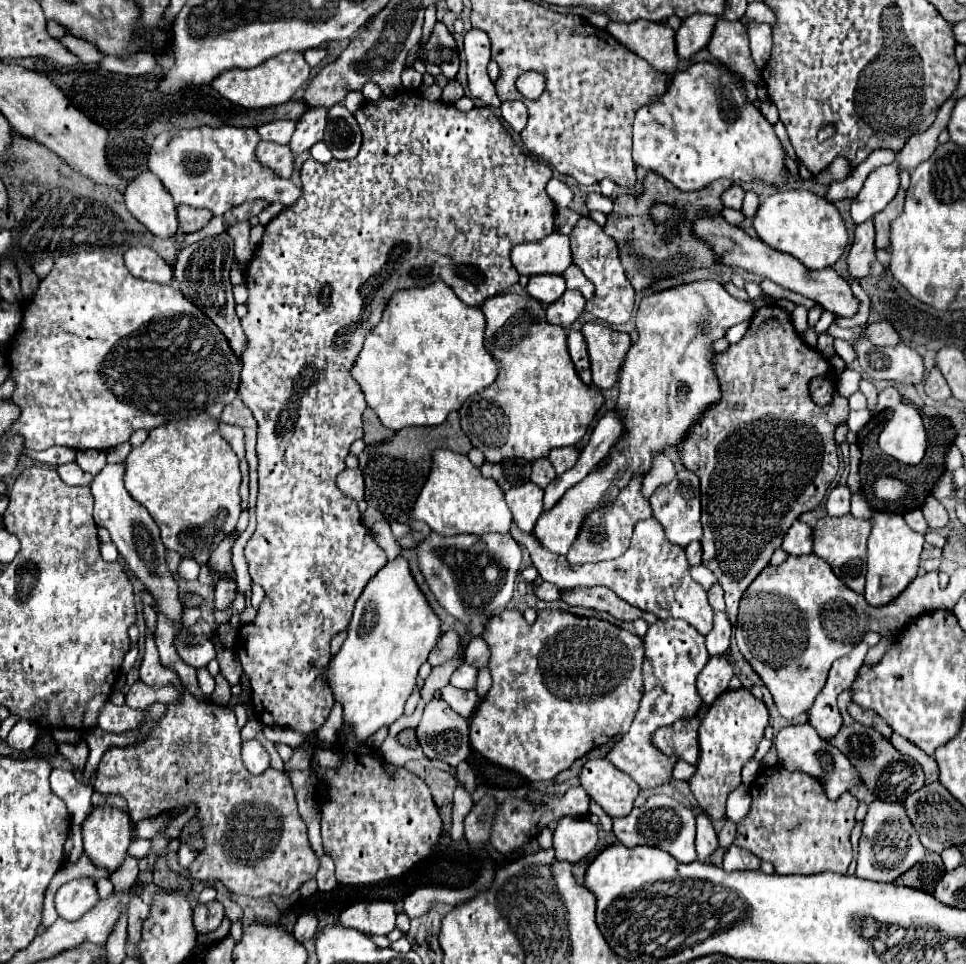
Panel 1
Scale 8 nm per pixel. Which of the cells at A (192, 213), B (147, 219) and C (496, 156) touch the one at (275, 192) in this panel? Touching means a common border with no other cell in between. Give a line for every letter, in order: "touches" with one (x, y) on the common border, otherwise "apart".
A: touches (197, 207)
B: touches (164, 186)
C: touches (296, 199)

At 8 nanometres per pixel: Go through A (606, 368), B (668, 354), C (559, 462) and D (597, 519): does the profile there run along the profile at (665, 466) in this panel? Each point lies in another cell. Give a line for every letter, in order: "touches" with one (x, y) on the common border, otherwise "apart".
A: apart
B: touches (652, 463)
C: apart
D: touches (640, 490)

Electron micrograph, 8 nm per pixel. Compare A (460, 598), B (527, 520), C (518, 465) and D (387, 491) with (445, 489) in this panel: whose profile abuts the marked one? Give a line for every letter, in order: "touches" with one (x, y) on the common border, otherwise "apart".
A: touches (468, 533)
B: touches (509, 507)
C: touches (491, 479)
D: touches (429, 472)

